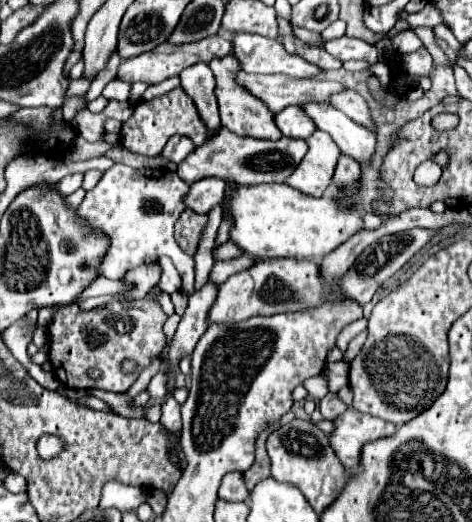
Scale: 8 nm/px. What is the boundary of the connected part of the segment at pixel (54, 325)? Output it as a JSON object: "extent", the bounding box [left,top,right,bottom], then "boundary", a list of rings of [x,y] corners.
{"extent":[49,287,167,393],"boundary":[[[153,287],[149,295],[141,299],[141,303],[135,303],[139,305],[139,315],[135,313],[135,319],[129,317],[125,303],[109,303],[109,307],[99,307],[87,312],[81,312],[75,304],[60,307],[49,325],[49,361],[53,365],[57,379],[69,389],[89,389],[95,383],[87,377],[87,369],[99,367],[103,371],[103,377],[97,381],[97,387],[113,393],[125,393],[135,383],[135,375],[121,373],[119,363],[123,359],[133,359],[139,365],[149,365],[151,357],[161,353],[165,347],[163,323],[167,321],[167,315],[155,301],[157,293],[159,287]]]}

